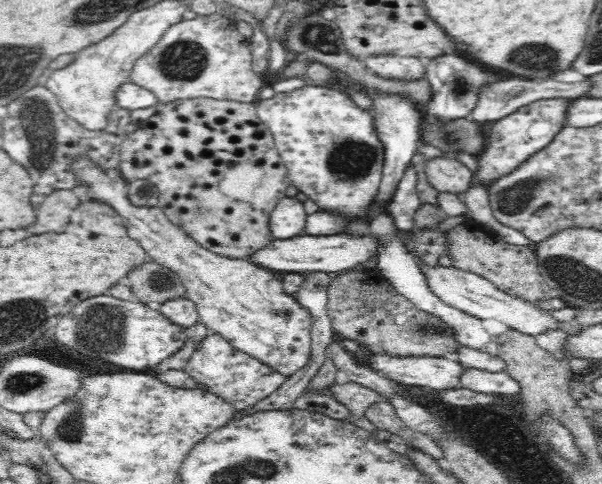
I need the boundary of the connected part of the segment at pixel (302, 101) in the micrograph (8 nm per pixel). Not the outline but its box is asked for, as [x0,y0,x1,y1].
[256,85,384,234]

